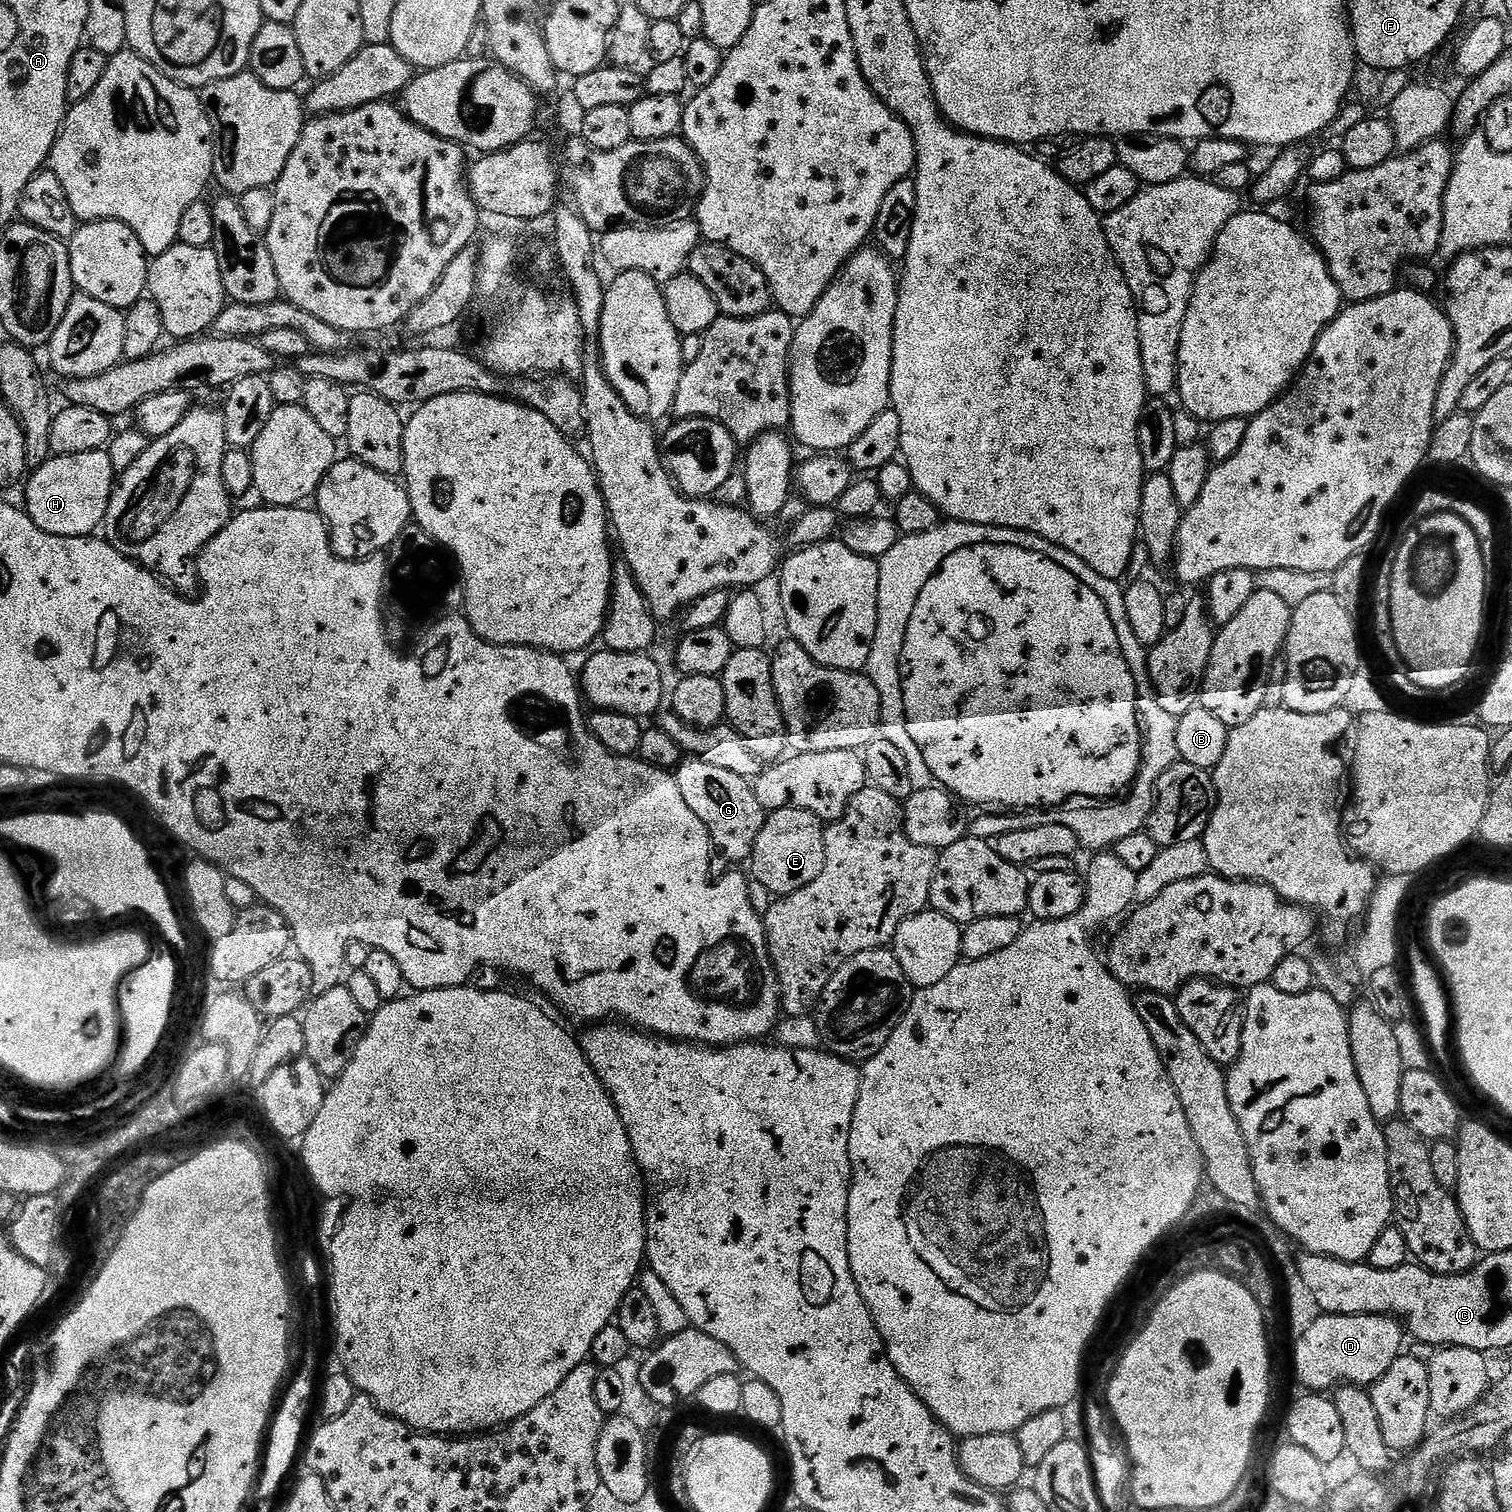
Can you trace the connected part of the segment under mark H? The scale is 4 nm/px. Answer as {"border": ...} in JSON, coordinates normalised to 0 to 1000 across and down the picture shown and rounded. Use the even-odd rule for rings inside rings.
{"border":[[[69,298],[46,302],[35,301],[18,315],[19,323],[16,325],[15,333],[20,343],[30,351],[30,353],[60,354],[69,346],[77,315]]]}

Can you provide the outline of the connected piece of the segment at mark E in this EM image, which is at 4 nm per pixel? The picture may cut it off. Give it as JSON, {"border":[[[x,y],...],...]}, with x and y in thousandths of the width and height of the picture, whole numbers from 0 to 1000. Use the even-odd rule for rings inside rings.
{"border":[[[518,534],[507,538],[501,557],[499,557],[497,581],[504,583],[513,594],[525,591],[525,589],[530,589],[530,586],[536,586],[536,583],[544,578],[546,570],[546,547],[546,543],[542,542],[536,536]]]}

